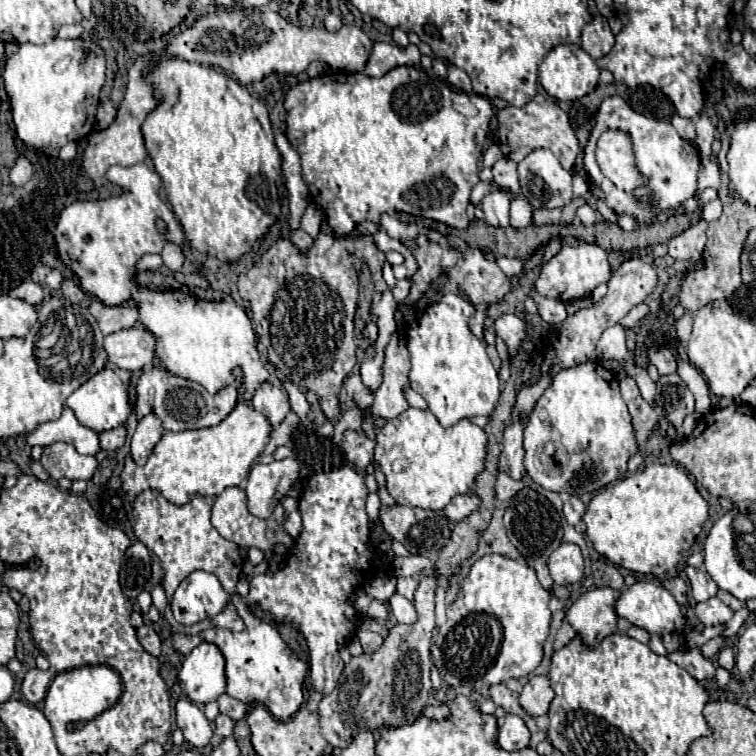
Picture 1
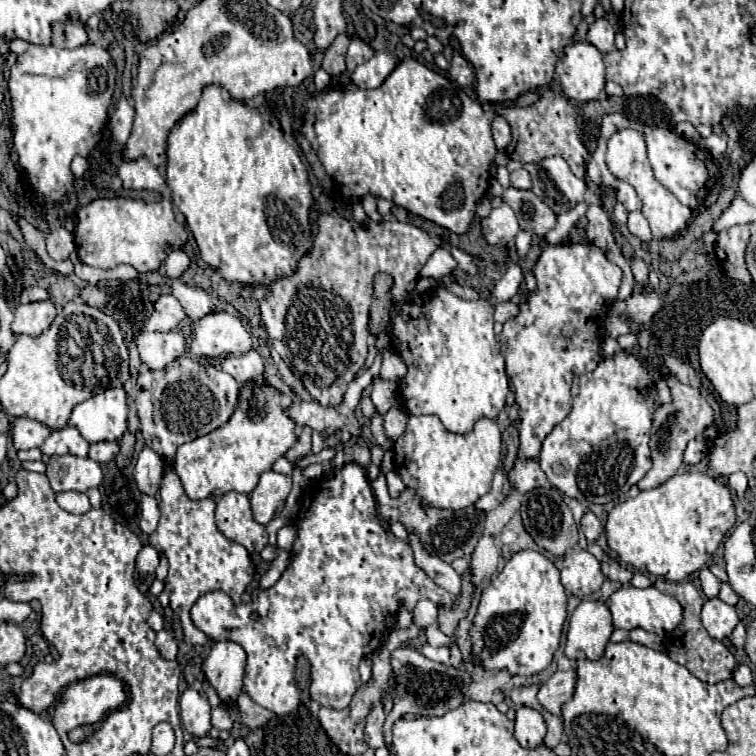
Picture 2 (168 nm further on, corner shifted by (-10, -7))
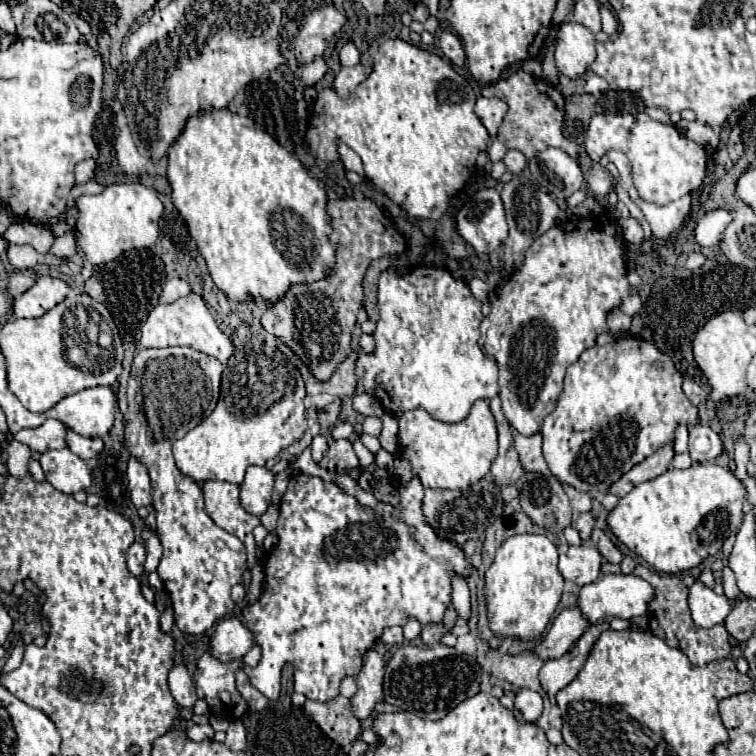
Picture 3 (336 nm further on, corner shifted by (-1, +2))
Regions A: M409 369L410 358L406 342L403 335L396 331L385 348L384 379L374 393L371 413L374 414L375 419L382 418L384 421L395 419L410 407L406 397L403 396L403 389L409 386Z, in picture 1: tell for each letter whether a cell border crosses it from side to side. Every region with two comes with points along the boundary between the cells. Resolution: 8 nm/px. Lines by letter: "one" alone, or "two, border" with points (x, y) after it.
A: one

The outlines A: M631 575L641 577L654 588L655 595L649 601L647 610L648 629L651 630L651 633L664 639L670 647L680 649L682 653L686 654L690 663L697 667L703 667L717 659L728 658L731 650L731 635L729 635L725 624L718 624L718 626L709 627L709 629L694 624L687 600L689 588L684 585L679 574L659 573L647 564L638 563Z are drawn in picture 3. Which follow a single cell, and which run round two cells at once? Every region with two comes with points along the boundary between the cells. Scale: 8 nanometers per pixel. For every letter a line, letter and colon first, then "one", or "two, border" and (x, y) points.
A: one

